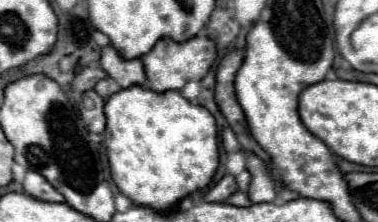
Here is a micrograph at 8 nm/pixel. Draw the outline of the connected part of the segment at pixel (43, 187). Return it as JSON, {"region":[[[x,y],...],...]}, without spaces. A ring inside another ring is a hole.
{"region":[[[27,171],[25,179],[23,179],[23,191],[39,201],[55,201],[55,203],[63,203],[63,195],[59,191],[55,191],[51,187],[51,183],[39,175],[37,171]]]}

